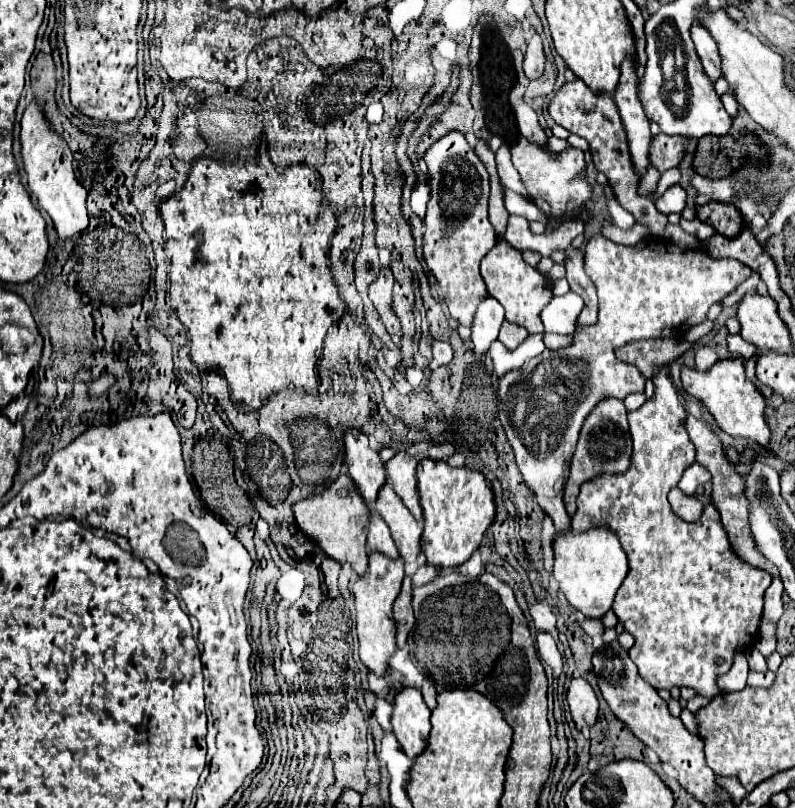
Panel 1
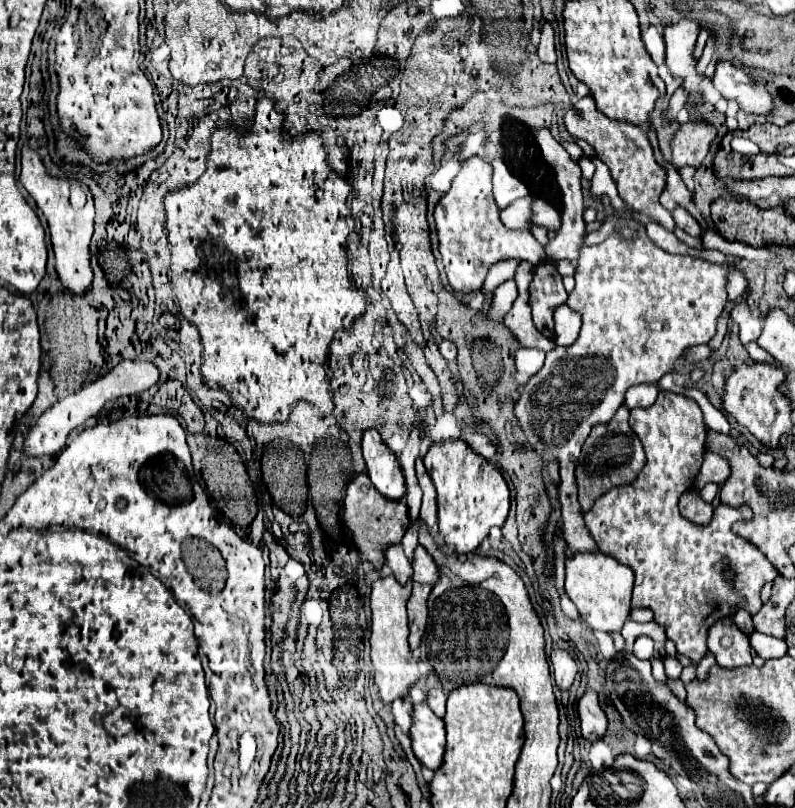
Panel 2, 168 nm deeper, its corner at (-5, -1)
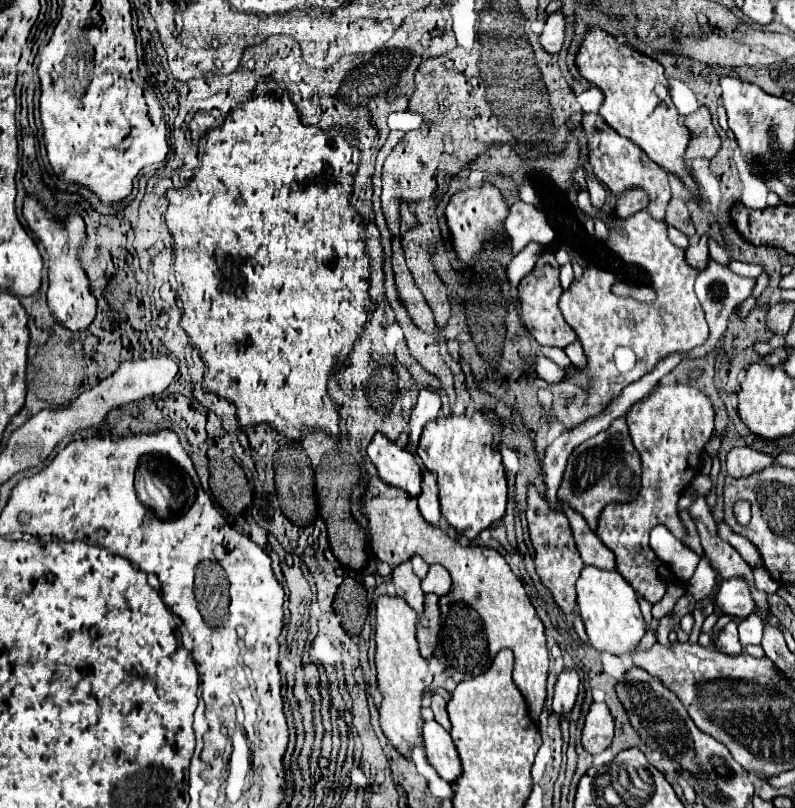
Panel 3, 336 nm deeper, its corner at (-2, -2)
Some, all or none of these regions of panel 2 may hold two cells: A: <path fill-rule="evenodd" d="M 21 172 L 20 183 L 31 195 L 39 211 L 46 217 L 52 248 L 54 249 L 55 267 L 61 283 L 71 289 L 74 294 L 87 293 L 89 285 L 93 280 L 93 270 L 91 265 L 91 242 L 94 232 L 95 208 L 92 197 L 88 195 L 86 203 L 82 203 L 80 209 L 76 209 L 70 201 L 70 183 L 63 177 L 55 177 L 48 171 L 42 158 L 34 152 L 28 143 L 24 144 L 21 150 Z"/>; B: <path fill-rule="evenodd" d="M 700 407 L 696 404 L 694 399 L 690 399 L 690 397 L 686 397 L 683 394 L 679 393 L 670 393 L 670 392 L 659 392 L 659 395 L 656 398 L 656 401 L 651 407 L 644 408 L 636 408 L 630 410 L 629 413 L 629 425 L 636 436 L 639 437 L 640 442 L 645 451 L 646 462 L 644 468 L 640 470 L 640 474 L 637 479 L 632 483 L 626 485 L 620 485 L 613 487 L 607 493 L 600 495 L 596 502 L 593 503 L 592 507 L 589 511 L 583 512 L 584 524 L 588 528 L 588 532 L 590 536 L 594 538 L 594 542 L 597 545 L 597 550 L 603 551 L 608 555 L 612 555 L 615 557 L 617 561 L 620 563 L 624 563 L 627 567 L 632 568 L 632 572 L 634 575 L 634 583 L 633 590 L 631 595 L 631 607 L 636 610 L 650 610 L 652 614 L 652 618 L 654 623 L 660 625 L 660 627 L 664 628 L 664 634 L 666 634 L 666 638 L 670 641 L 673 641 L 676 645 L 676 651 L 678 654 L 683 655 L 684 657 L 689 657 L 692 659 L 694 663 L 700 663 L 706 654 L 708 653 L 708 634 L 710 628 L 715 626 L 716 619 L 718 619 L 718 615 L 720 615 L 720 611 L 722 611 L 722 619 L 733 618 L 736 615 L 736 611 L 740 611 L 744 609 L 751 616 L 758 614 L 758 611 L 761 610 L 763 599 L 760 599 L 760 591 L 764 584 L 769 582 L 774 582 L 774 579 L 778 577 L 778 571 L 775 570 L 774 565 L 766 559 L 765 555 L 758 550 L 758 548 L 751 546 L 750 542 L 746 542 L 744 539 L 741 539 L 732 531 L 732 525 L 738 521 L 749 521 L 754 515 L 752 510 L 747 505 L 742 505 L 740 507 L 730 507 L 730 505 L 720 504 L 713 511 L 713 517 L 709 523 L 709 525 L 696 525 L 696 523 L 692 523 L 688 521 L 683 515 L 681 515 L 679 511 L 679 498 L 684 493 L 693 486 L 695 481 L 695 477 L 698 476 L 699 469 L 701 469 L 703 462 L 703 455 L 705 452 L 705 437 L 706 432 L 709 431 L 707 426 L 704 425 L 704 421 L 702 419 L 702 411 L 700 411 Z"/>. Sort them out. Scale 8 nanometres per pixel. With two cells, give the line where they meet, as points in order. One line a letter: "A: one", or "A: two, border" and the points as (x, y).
A: one
B: one

